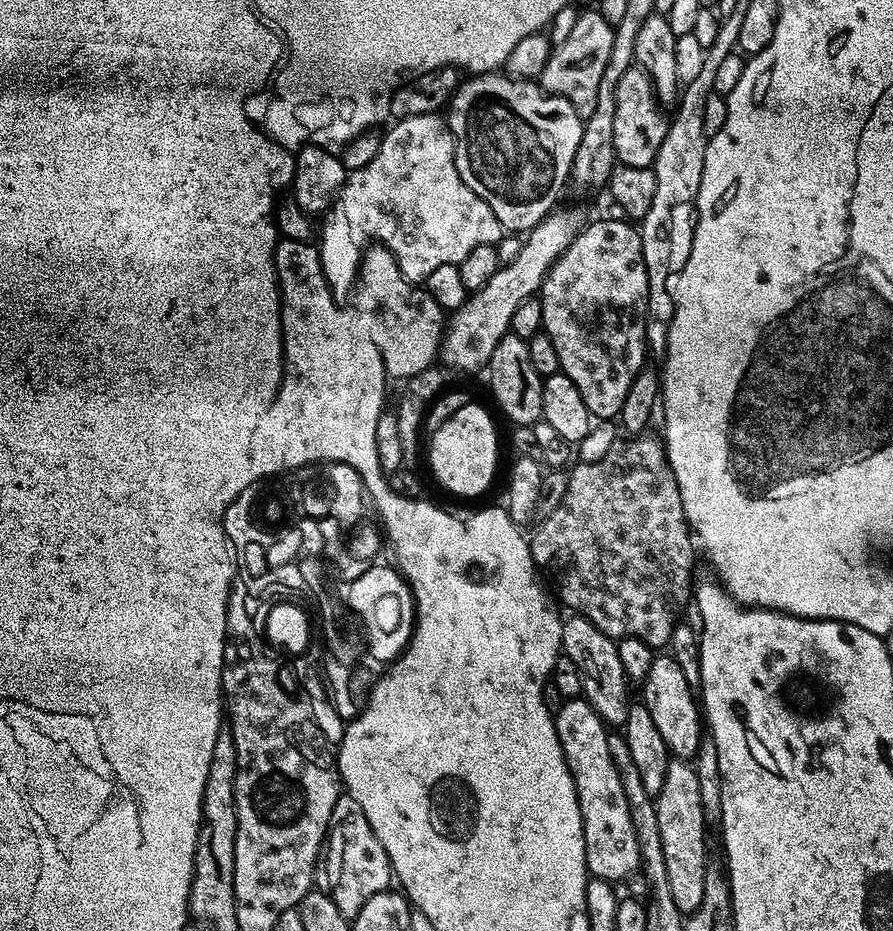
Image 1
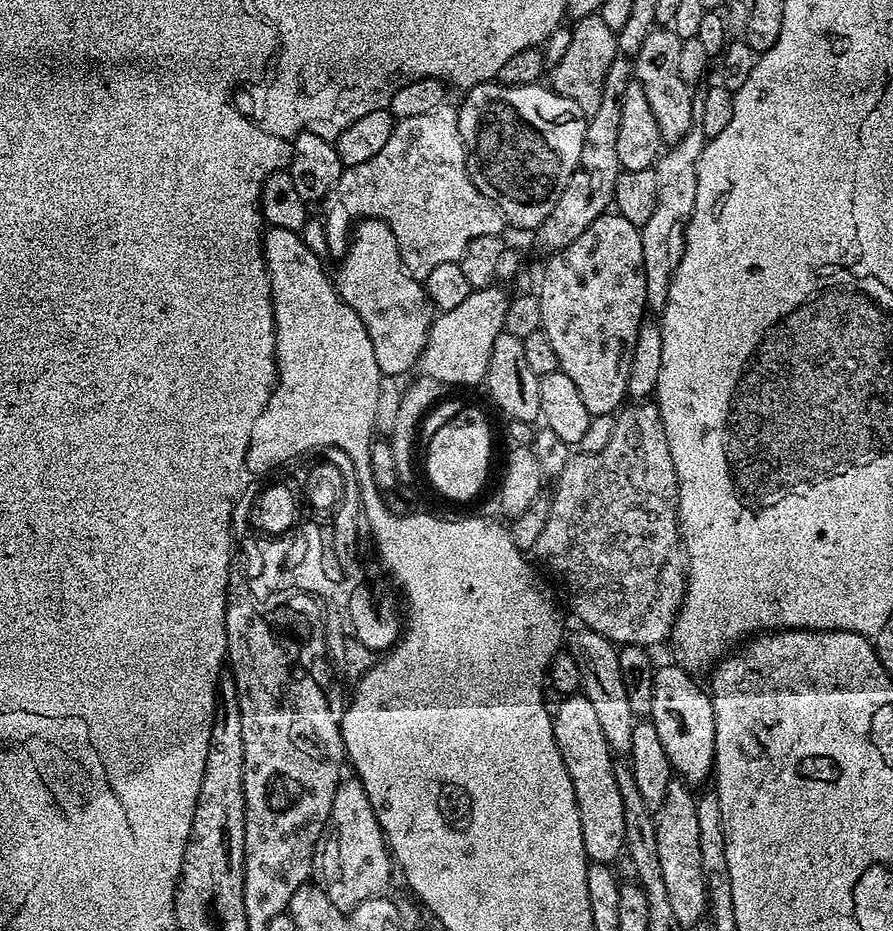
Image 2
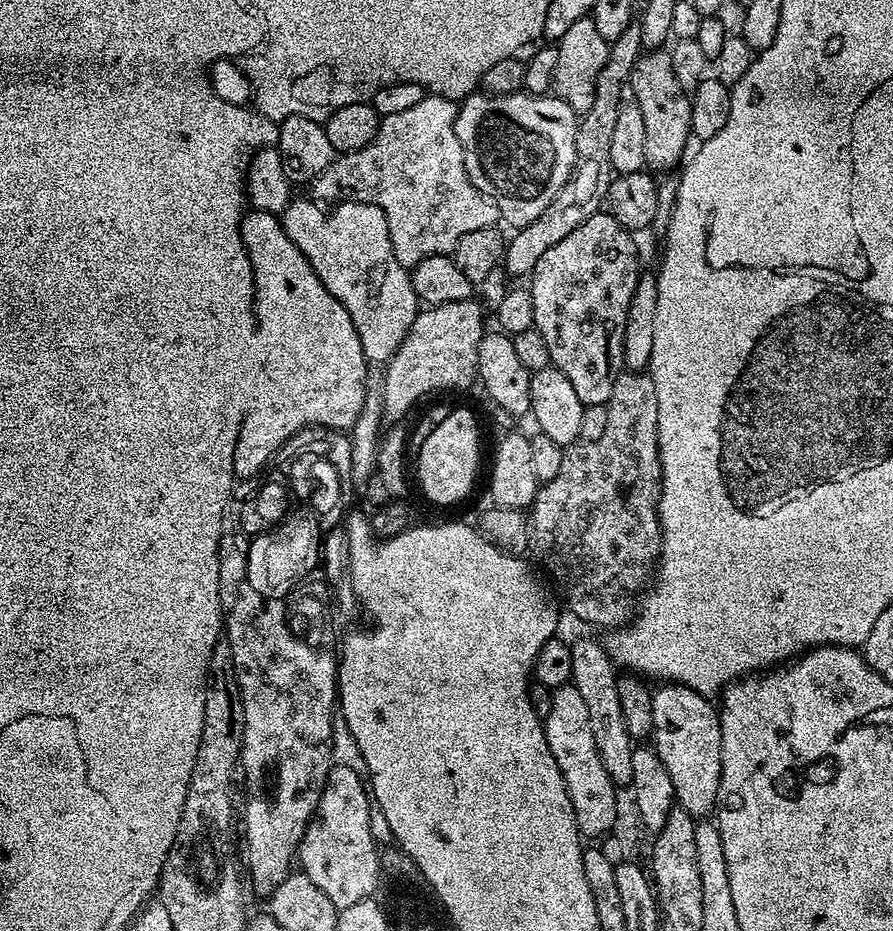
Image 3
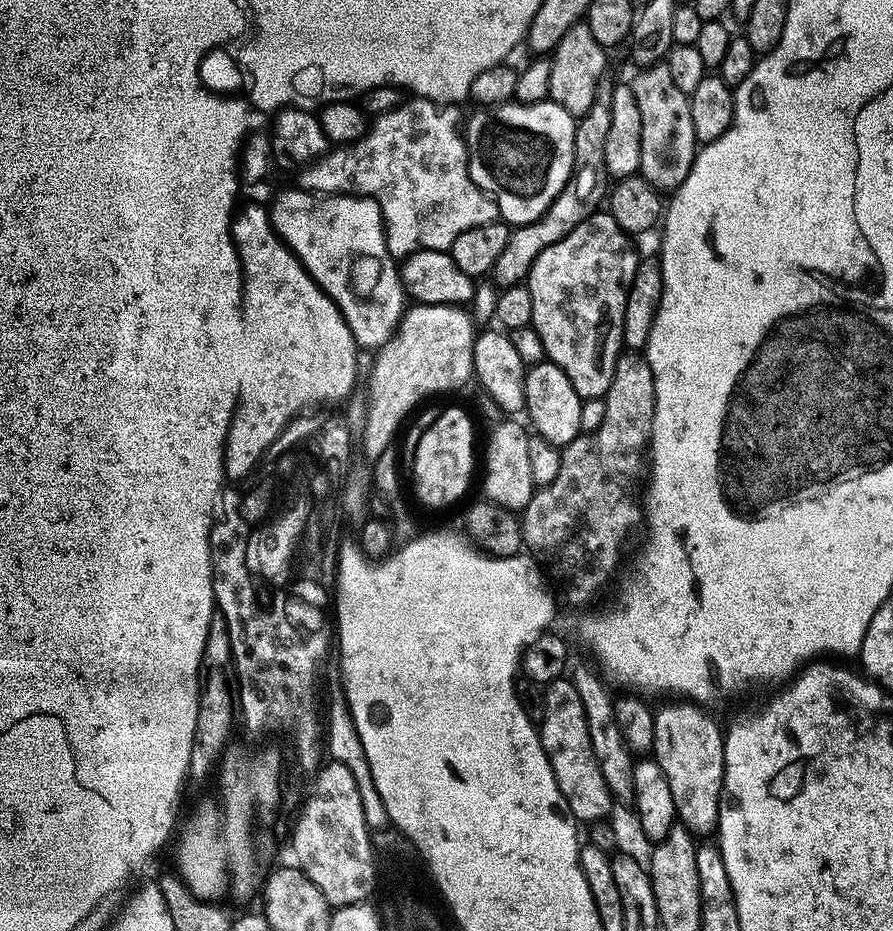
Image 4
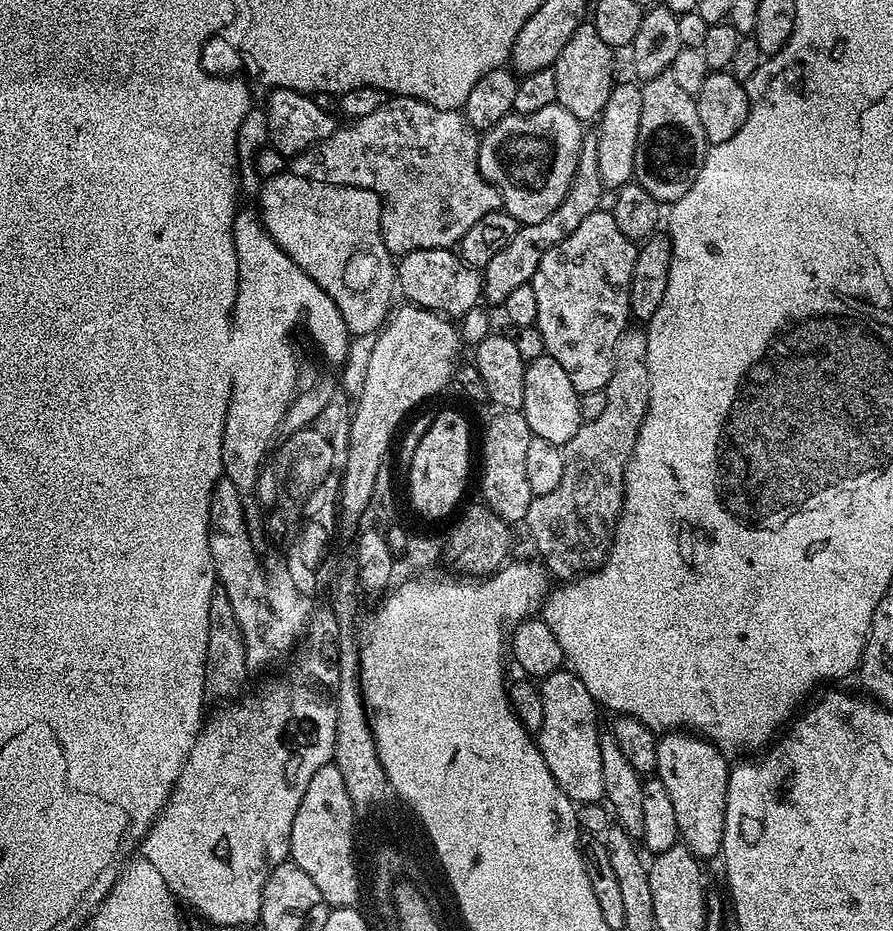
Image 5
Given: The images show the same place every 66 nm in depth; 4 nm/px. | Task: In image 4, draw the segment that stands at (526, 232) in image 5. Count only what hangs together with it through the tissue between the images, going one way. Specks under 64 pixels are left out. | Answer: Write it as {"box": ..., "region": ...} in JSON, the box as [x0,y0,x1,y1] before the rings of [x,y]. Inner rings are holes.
{"box":[490,78,614,289],"region":[[[605,78],[600,81],[594,106],[590,106],[590,110],[586,110],[586,114],[576,120],[574,166],[568,184],[534,222],[513,227],[509,231],[506,250],[502,250],[502,255],[498,257],[498,262],[494,262],[490,273],[491,279],[501,289],[525,283],[530,274],[530,266],[534,266],[534,258],[538,258],[538,254],[542,254],[546,246],[554,246],[554,242],[566,238],[566,234],[570,234],[570,230],[574,230],[578,222],[582,222],[601,207],[610,188],[610,177],[606,170],[606,137],[610,131],[610,102],[614,87],[610,80]]]}

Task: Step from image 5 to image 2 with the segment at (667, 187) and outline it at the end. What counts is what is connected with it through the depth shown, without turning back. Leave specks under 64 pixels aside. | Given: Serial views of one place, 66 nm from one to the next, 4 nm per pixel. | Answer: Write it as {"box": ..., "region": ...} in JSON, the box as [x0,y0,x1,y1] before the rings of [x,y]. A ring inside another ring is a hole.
{"box":[634,26,694,146],"region":[[[657,26],[642,42],[642,46],[634,57],[634,80],[640,84],[642,94],[654,114],[658,134],[665,145],[671,146],[690,131],[694,125],[691,118],[691,102],[693,89],[686,82],[682,82],[682,74],[678,74],[678,50],[680,49],[678,34],[674,34],[671,27]]]}

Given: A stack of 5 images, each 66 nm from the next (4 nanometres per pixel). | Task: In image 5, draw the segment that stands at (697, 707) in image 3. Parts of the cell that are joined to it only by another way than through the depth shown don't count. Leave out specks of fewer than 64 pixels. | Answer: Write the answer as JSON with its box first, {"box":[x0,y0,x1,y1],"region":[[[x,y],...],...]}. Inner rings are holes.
{"box":[655,730,730,858],"region":[[[673,730],[656,741],[658,762],[655,779],[666,786],[674,814],[678,818],[680,838],[697,858],[721,855],[726,830],[726,790],[730,771],[729,757],[711,740],[684,730]]]}

